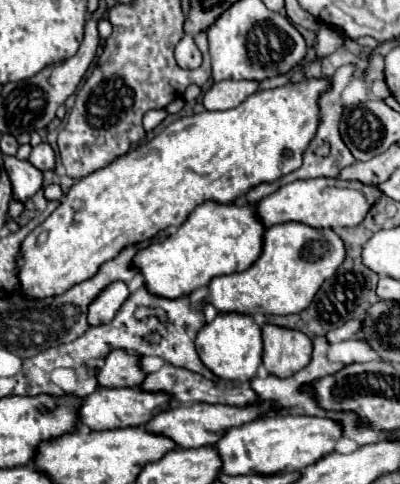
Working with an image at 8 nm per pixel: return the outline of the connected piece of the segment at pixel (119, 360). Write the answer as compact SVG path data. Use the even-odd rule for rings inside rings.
M114 350L106 356L104 368L98 370L98 382L104 388L138 388L146 378L140 356L126 350Z

